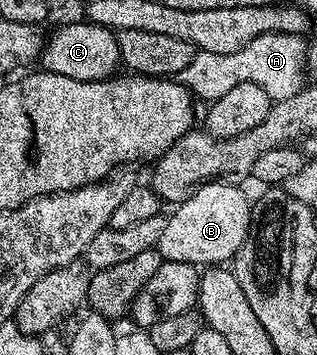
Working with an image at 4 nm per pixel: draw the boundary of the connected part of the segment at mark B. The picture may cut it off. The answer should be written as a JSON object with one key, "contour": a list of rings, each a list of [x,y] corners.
{"contour":[[[207,183],[175,208],[162,229],[159,252],[164,261],[182,261],[197,265],[224,265],[235,260],[242,249],[252,220],[252,203],[243,186],[231,183]]]}

